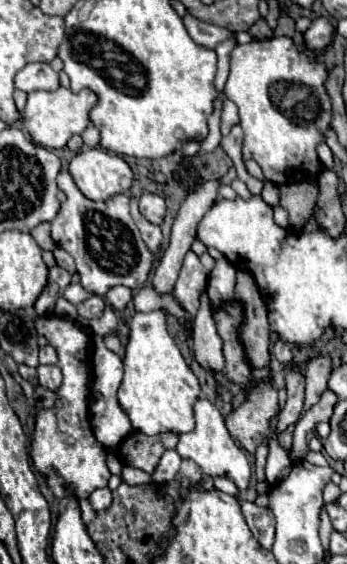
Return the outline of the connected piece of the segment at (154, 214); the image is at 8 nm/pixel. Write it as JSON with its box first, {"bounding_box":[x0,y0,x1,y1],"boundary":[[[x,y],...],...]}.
{"bounding_box":[140,193,166,225],"boundary":[[[144,193],[140,197],[140,213],[154,225],[162,225],[164,213],[166,213],[166,203],[160,195],[154,193]]]}

